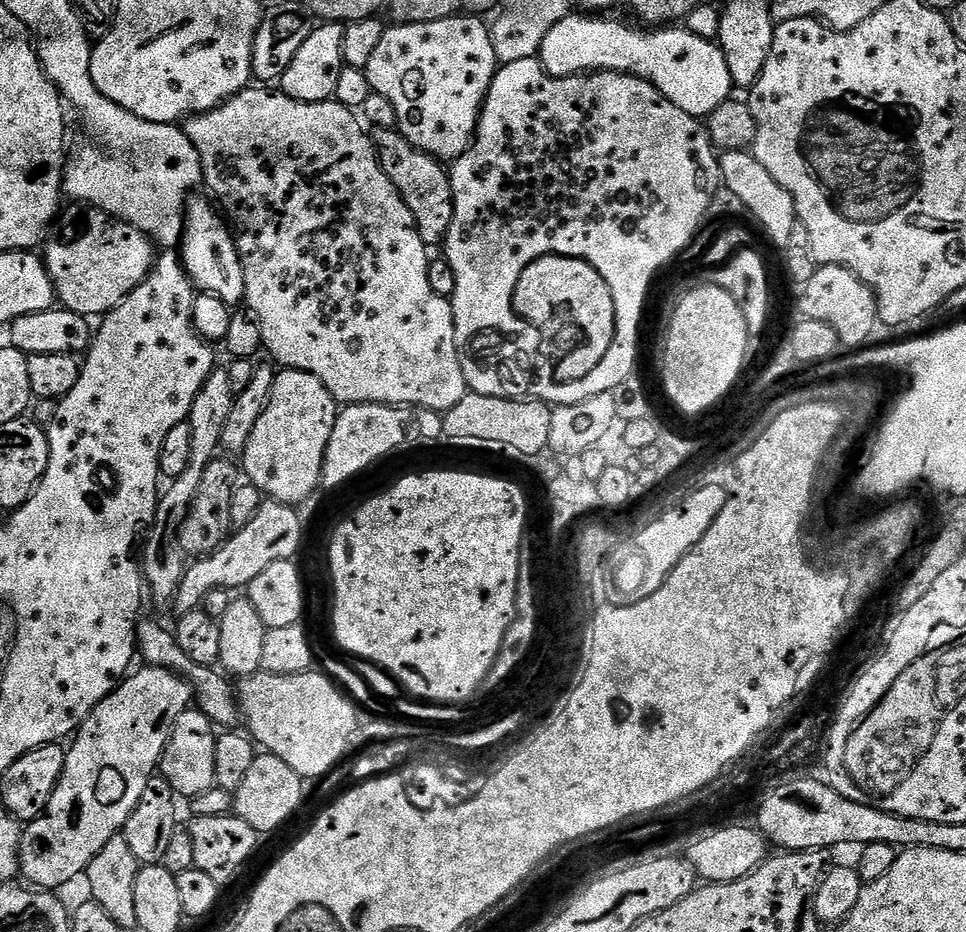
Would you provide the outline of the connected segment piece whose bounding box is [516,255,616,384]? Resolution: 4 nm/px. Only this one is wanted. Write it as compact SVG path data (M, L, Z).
M550 255L528 266L522 272L518 285L516 305L524 316L532 320L548 320L552 312L564 312L564 316L576 316L576 320L588 328L588 344L584 344L580 352L572 353L568 360L564 360L564 364L560 364L560 384L586 378L602 362L616 333L616 307L606 280L584 260Z

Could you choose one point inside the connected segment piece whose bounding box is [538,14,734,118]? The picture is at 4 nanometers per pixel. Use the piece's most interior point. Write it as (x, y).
(690, 71)

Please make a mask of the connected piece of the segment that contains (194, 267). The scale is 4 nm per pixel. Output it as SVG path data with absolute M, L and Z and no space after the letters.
M200 195L189 196L184 210L182 237L184 268L188 271L188 277L191 278L193 285L201 293L208 293L229 306L236 306L236 303L244 300L244 266L240 259L240 246L233 229L214 207L213 201L207 195L204 195L205 197Z

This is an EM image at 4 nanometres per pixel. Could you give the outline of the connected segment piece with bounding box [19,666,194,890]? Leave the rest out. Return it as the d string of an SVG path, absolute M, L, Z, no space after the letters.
M151 666L141 667L141 672L133 671L117 683L116 688L106 698L102 698L102 702L98 702L98 706L94 706L92 715L87 716L80 725L78 731L71 737L71 746L65 754L65 765L62 767L60 781L57 782L56 789L53 791L49 804L36 820L32 821L23 829L20 838L20 871L19 875L23 877L29 885L35 886L40 890L60 890L63 884L68 884L71 880L76 880L87 873L90 862L102 850L102 846L106 846L106 842L110 842L110 838L121 835L124 831L124 824L130 818L130 814L138 806L138 798L142 798L142 790L146 790L146 782L152 779L157 771L160 756L164 752L164 743L170 738L170 734L174 730L174 722L178 722L178 714L182 714L193 703L194 693L191 684L184 679L183 676L177 676L175 672L171 672L168 668L153 668Z

